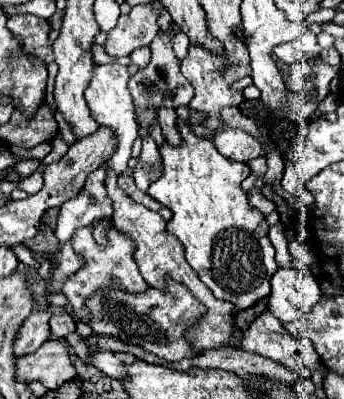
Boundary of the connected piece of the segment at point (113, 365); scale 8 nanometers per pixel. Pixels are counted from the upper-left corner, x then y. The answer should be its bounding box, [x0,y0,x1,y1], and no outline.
[90,350,138,382]

